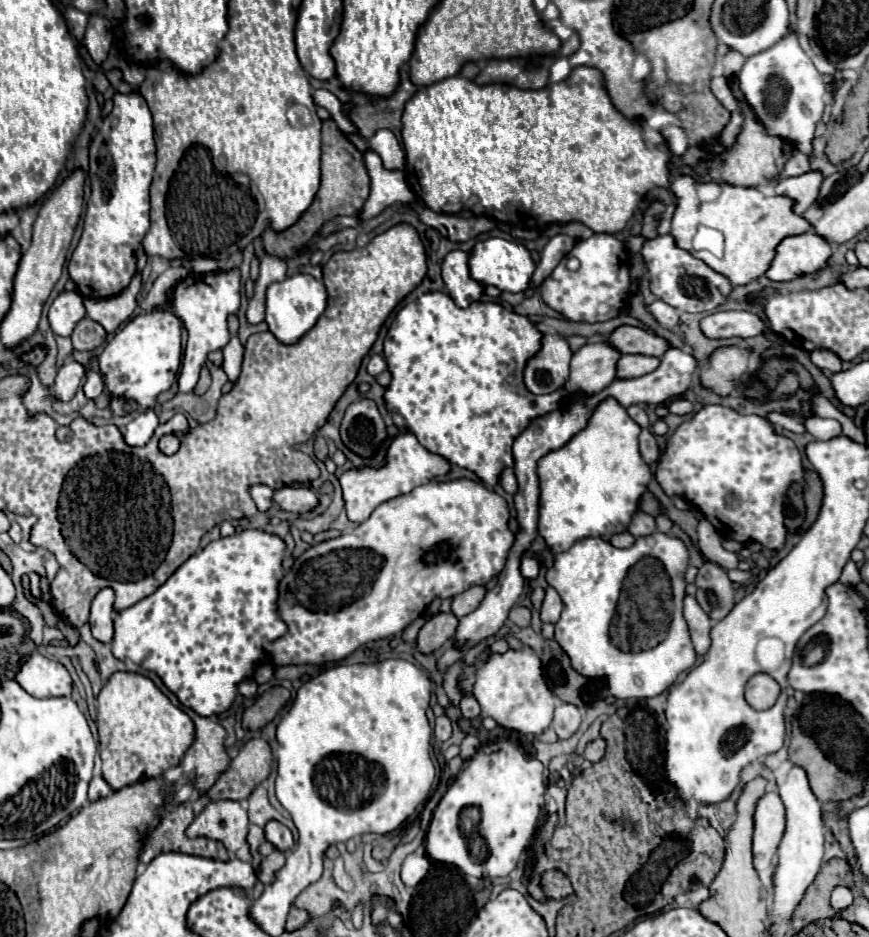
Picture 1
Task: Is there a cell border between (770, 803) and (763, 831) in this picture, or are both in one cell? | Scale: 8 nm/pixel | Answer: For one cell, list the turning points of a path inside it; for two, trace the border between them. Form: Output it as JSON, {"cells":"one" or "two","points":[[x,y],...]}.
{"cells":"one","points":[[768,817]]}

